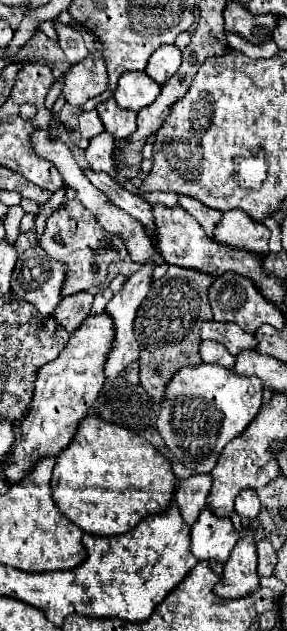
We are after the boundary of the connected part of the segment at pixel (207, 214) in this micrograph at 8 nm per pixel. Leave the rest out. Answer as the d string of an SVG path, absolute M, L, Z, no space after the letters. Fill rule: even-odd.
M180 196L178 204L200 222L202 230L204 230L210 238L214 238L216 224L218 224L218 220L222 220L224 212L214 210L214 208L210 208L210 206L204 206L202 202L198 202L198 200L194 200L194 198L188 198L188 196Z

